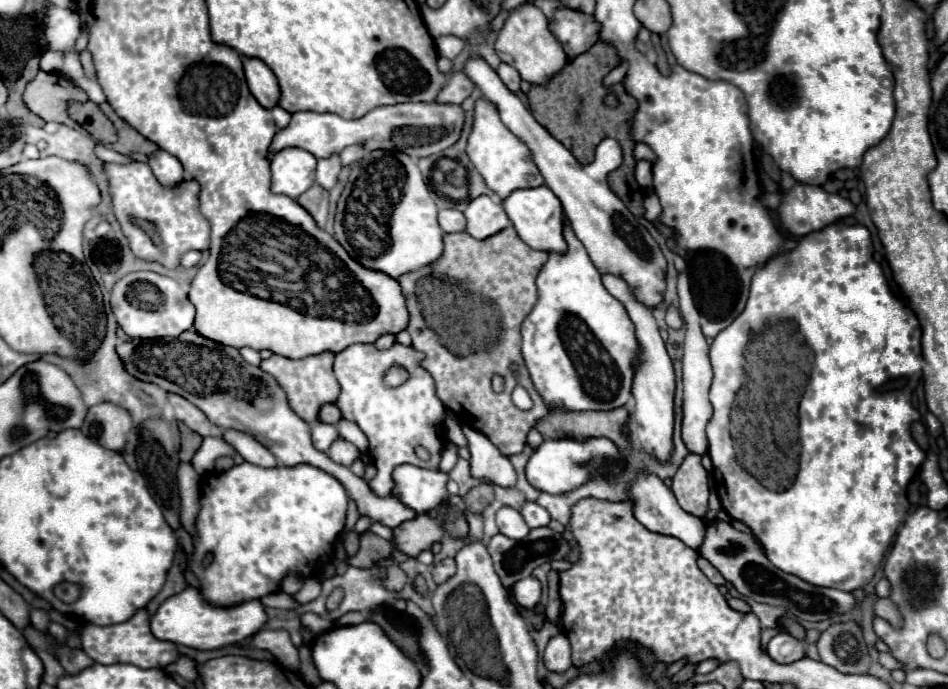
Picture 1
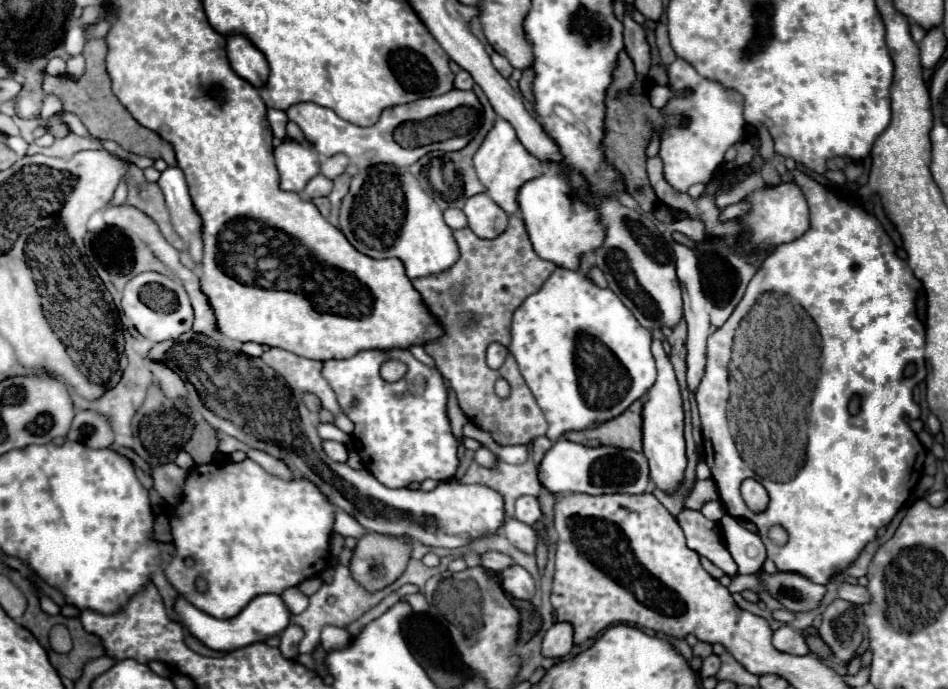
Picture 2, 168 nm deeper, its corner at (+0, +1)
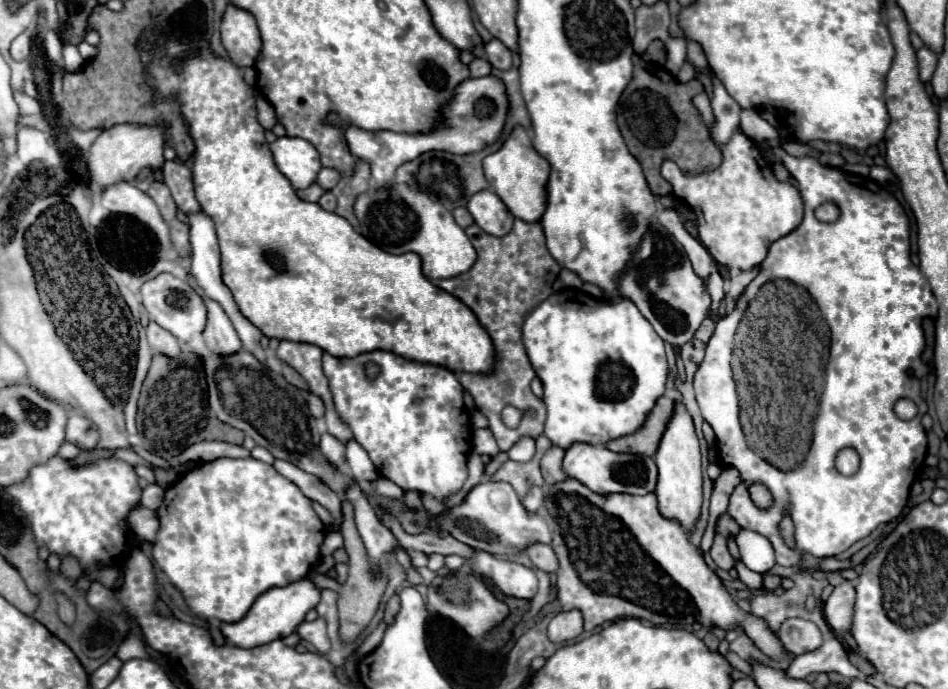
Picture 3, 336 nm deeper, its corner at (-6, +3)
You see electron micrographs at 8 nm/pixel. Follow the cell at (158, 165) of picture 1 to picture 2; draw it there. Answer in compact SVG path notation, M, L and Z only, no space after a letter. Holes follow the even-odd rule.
M168 166L158 182L156 182L166 198L166 204L170 208L172 224L178 232L178 236L188 244L188 250L196 262L202 260L202 220L194 210L194 204L188 194L188 186L184 180L184 172L178 166Z

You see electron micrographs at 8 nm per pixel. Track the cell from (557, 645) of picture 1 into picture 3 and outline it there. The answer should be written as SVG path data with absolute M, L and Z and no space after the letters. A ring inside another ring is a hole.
M560 612L548 624L548 638L552 642L566 642L582 634L582 612Z

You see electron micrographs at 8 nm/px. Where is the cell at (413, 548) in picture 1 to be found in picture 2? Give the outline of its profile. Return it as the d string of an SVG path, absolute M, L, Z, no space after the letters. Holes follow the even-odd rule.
M368 532L358 540L354 554L358 554L358 576L354 578L366 590L376 592L392 584L406 570L412 556L412 540Z

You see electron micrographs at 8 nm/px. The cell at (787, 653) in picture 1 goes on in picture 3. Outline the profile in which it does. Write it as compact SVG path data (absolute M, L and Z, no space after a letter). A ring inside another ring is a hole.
M790 618L790 620L782 622L782 626L778 630L778 638L784 644L784 648L796 656L816 650L824 642L818 626L810 620L802 620L802 618Z

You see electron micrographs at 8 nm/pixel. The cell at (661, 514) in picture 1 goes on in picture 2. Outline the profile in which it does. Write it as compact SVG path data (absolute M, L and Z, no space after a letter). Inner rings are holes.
M688 508L680 510L680 514L676 516L676 522L680 524L680 528L686 536L690 550L708 558L712 564L722 568L728 576L734 576L738 572L736 562L732 560L730 552L726 550L726 546L722 542L720 524L706 520L700 512L688 510Z

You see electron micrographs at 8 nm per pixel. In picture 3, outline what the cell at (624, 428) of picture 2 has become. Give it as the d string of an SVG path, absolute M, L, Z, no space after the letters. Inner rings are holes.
M662 396L654 410L648 414L644 426L630 436L622 436L618 440L612 440L606 444L606 448L614 450L614 452L630 452L630 454L646 454L646 456L654 456L654 452L658 450L660 438L672 418L672 410L674 410L674 400L668 396Z

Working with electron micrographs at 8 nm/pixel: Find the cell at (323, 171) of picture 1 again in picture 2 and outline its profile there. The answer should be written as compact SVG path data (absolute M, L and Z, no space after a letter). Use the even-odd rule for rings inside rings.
M316 174L308 186L304 188L304 192L308 194L308 198L318 198L318 196L328 196L332 190L332 180L328 180L324 174Z

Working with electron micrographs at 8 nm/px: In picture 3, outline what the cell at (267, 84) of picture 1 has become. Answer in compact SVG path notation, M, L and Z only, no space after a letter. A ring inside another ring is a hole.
M228 4L220 24L222 44L236 66L254 66L262 48L256 20L244 8Z

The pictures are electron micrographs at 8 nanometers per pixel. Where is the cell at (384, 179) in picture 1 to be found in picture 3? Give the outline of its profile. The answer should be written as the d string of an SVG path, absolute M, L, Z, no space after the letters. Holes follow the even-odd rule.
M394 184L394 188L380 188L360 194L354 212L360 222L360 234L382 250L390 254L416 252L424 262L426 278L454 278L468 272L478 258L474 246L470 244L464 230L456 224L452 212L430 200L424 192L418 192L406 184Z

